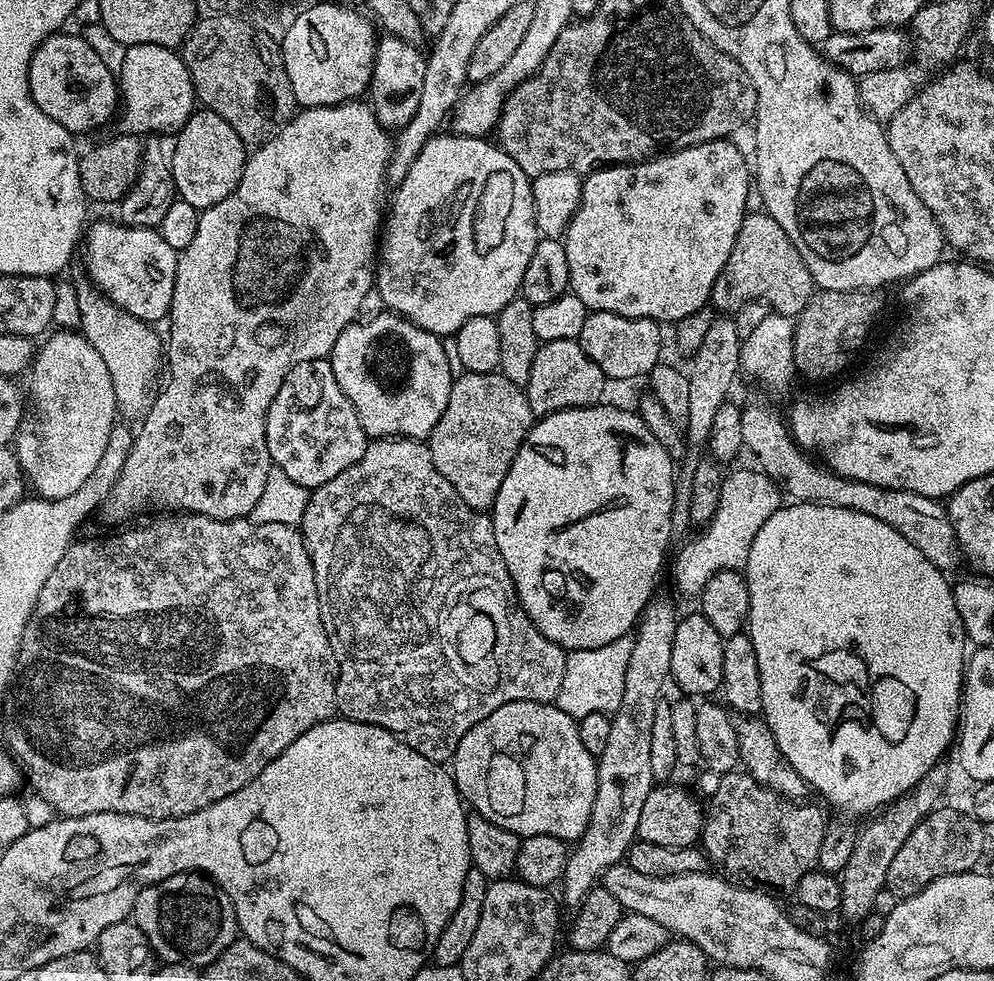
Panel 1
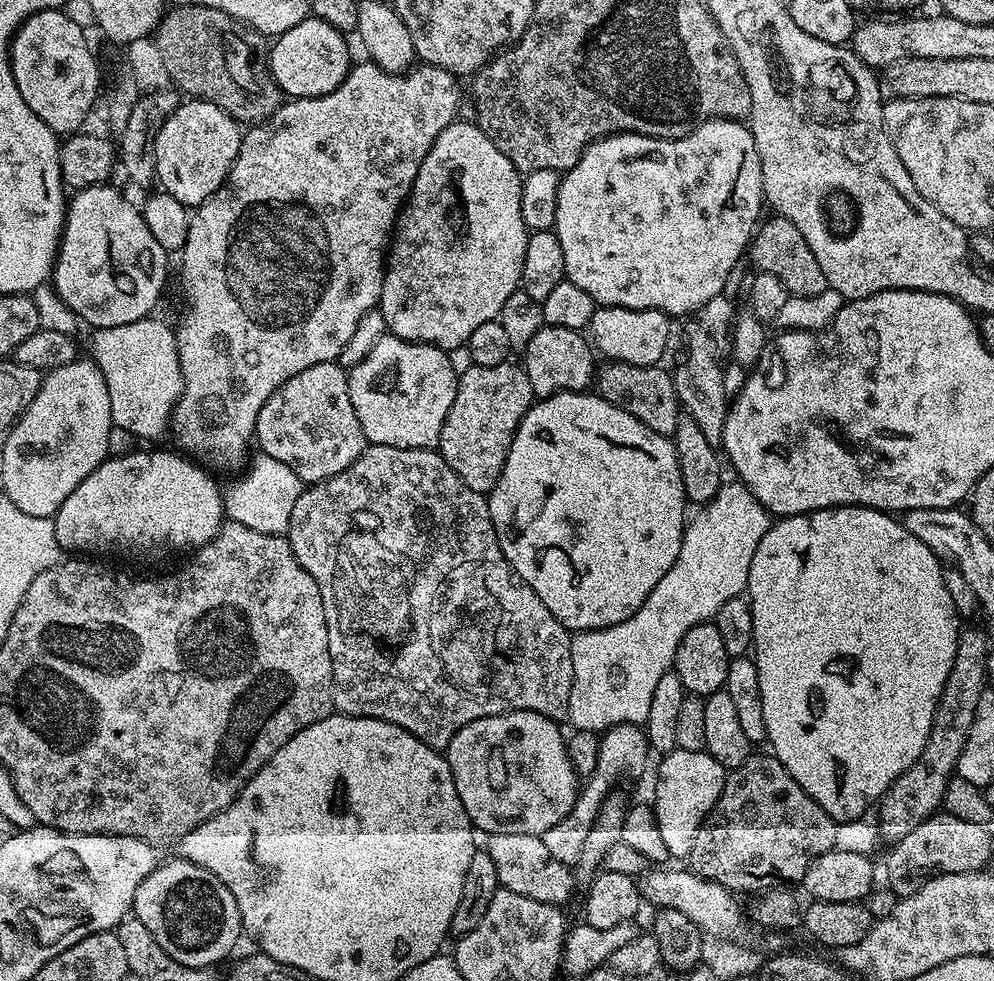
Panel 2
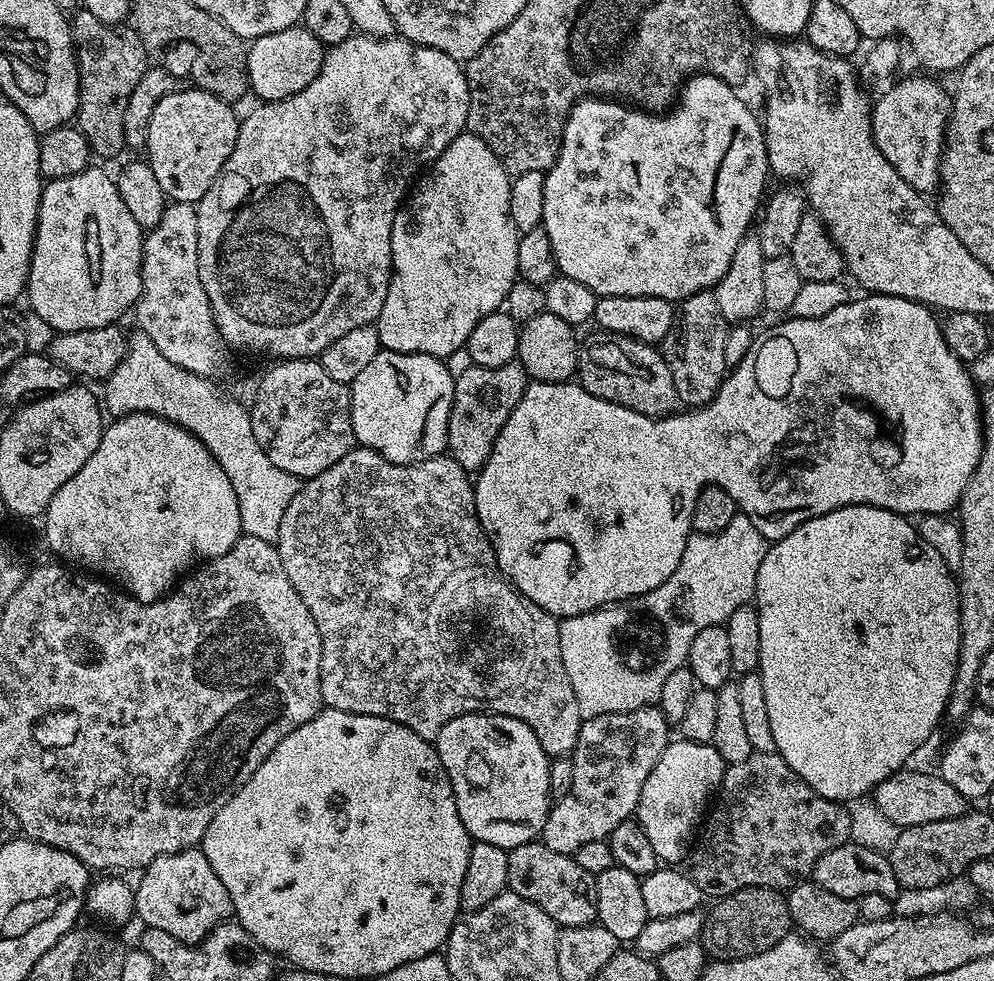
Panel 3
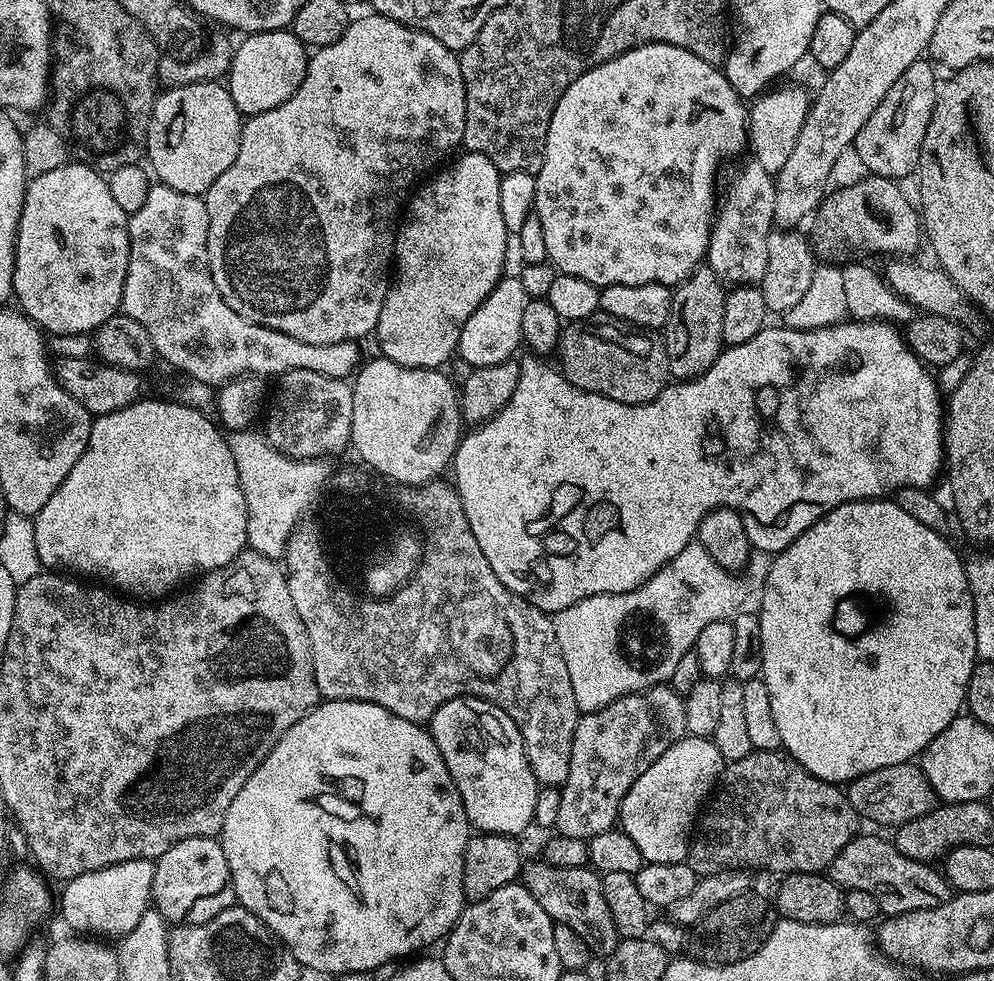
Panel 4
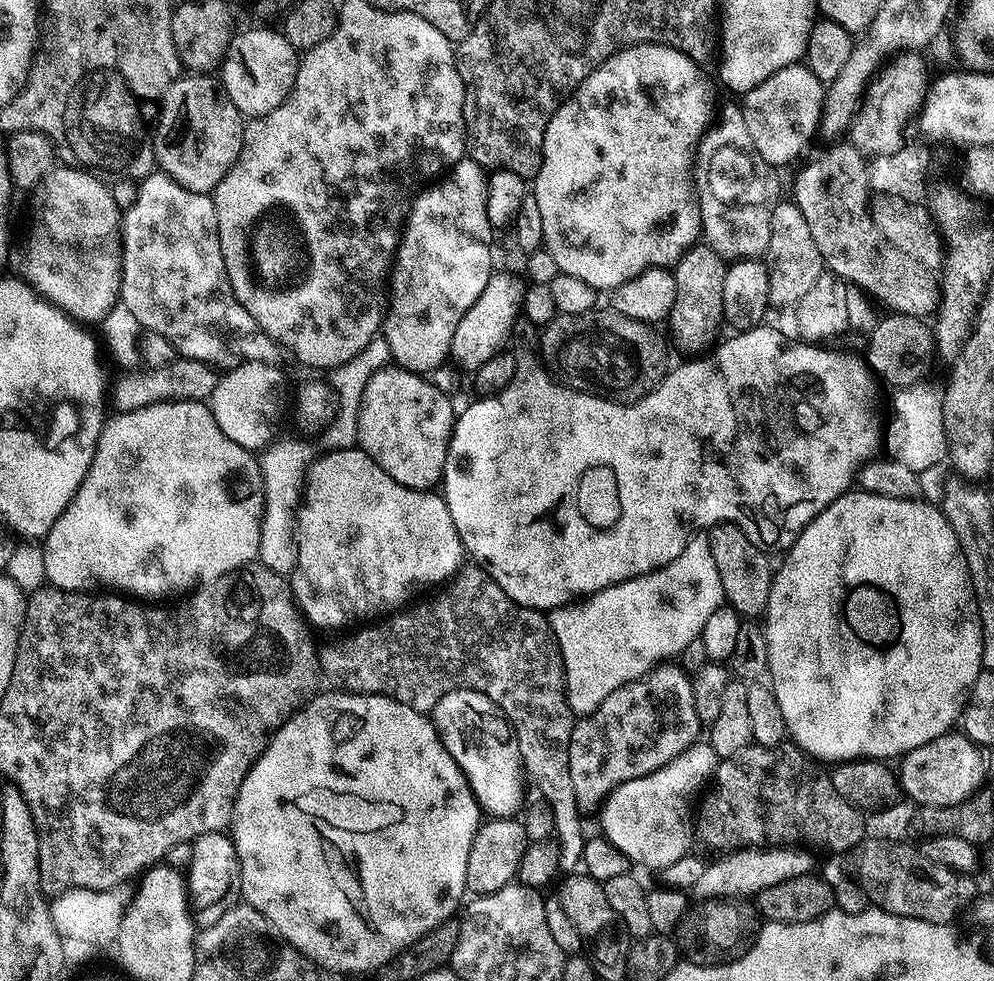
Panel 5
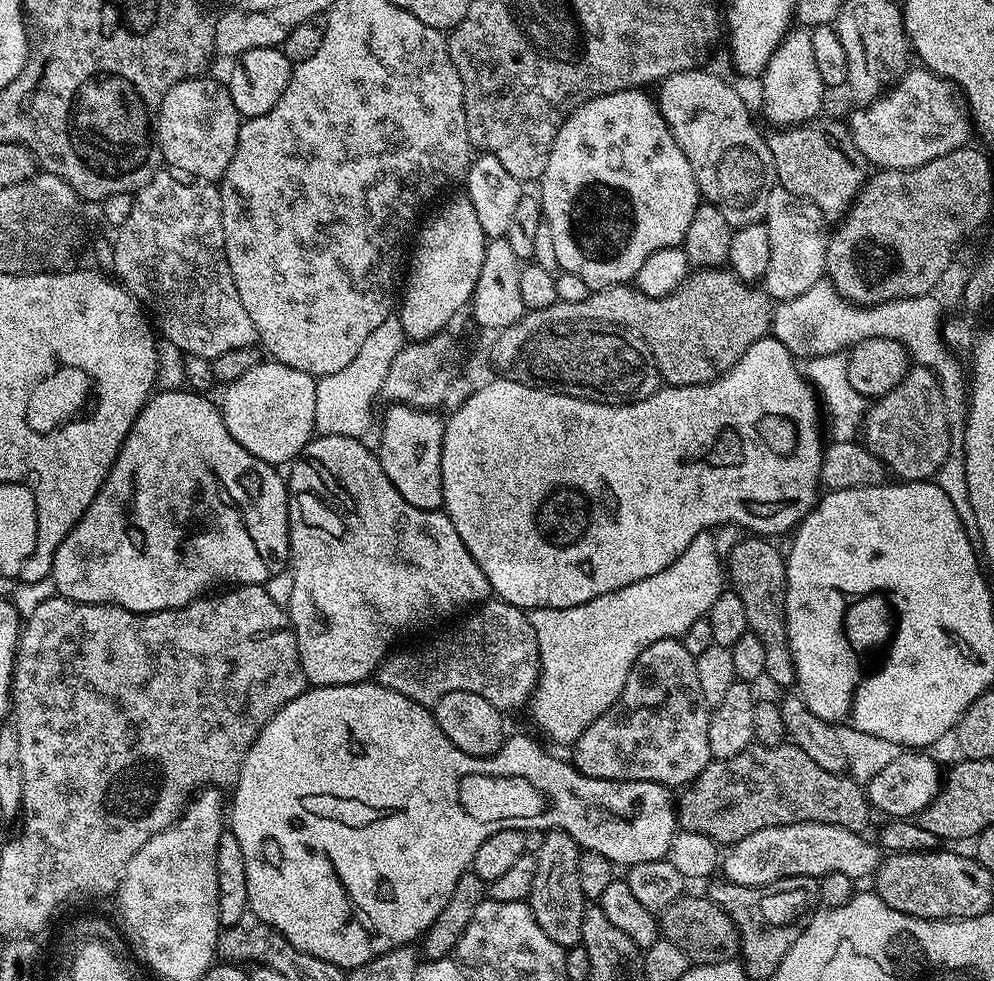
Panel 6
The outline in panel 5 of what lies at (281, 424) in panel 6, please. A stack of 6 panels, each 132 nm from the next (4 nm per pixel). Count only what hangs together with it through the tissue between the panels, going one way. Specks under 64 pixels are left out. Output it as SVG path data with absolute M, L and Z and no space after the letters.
M245 360L237 368L229 368L221 375L218 386L214 386L210 407L214 414L214 422L218 422L222 434L226 434L230 442L238 442L238 446L249 450L263 450L273 443L277 435L276 423L280 420L280 383L284 380L278 369L276 364Z

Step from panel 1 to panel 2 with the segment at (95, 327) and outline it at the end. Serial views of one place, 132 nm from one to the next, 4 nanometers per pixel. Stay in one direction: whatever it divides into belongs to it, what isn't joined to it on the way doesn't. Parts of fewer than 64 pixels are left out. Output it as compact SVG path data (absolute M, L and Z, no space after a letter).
M145 318L126 326L97 328L91 333L90 356L102 370L102 378L106 378L113 425L130 430L137 441L156 440L169 431L172 411L184 389L176 328L156 319Z

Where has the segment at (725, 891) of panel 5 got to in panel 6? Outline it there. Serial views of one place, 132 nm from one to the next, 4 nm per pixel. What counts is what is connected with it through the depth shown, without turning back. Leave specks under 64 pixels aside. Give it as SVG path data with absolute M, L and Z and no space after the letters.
M818 822L754 830L754 834L746 834L746 838L723 853L722 876L738 886L766 886L776 879L794 878L795 875L819 878L831 872L846 874L846 878L860 882L863 876L871 877L875 873L882 859L881 849L866 837L842 826Z

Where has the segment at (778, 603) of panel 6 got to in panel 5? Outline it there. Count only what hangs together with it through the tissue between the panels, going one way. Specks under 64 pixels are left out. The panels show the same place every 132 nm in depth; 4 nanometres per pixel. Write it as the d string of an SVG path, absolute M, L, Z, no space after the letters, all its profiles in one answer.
M713 524L706 535L710 542L710 554L714 554L714 566L718 566L718 578L722 578L725 601L741 617L759 617L767 609L774 575L774 564L768 561L769 553L750 542L737 524Z

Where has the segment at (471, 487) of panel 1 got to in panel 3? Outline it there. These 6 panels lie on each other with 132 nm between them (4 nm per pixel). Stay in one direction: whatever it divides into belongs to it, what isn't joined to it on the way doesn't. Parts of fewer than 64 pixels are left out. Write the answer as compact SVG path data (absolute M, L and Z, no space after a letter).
M511 362L502 366L473 366L466 370L466 374L455 377L456 385L454 386L454 402L450 406L450 422L448 423L448 447L447 455L458 462L465 472L475 474L479 472L480 467L490 458L494 450L494 442L506 426L506 418L518 406L526 387L526 373L524 368L518 362Z

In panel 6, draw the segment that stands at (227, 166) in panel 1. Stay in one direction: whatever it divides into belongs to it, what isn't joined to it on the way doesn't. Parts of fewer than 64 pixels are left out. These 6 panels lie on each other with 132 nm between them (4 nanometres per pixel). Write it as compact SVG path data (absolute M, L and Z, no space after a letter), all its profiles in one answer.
M208 79L183 80L170 89L162 98L158 123L154 128L163 163L169 169L200 182L216 182L223 177L226 166L230 166L230 158L234 158L242 123L240 111L234 106L234 98L227 87L221 81L219 84L216 80Z

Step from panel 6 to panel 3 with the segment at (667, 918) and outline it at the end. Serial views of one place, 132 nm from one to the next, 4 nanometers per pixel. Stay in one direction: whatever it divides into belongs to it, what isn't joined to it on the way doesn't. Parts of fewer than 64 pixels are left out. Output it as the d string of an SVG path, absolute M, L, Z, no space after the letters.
M746 887L734 894L721 897L706 918L701 933L705 951L715 959L744 960L754 954L764 953L793 929L787 897L770 887Z

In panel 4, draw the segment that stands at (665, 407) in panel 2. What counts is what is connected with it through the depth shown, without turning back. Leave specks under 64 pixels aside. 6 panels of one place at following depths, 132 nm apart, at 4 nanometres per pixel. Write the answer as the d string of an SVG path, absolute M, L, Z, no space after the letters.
M574 320L560 333L558 367L571 384L623 404L645 404L668 387L670 373L663 339L655 340L651 331L633 330L616 322L596 323Z

